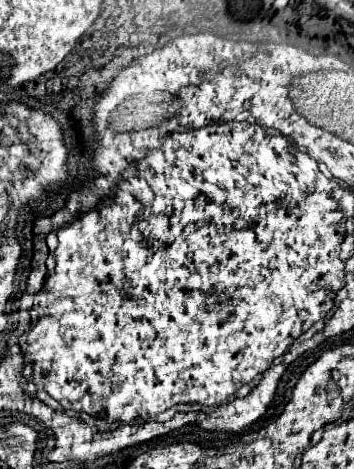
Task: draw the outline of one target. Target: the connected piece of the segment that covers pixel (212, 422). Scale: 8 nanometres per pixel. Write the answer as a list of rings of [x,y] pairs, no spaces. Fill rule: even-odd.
[[[261,379],[261,383],[243,399],[227,401],[225,405],[215,407],[213,411],[189,411],[187,415],[173,417],[167,425],[177,429],[187,423],[197,423],[207,431],[225,431],[225,433],[240,433],[251,423],[255,423],[267,409],[273,399],[275,387],[279,379]]]

